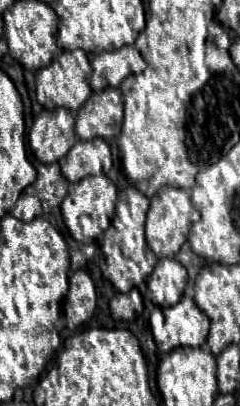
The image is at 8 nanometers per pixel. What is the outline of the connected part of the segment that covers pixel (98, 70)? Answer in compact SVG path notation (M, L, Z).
M123 46L120 50L99 53L91 61L92 73L89 78L93 91L103 91L107 87L119 87L119 83L131 74L143 72L147 64L140 52L133 46Z

